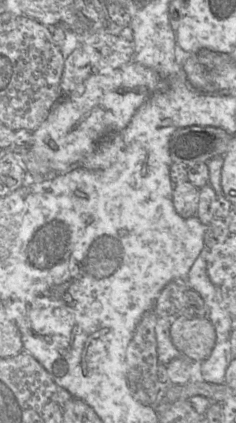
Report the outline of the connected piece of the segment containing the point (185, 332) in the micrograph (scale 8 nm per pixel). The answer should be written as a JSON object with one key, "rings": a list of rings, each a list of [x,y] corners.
{"rings":[[[177,317],[170,327],[171,339],[186,362],[203,362],[216,345],[216,330],[209,318]]]}

